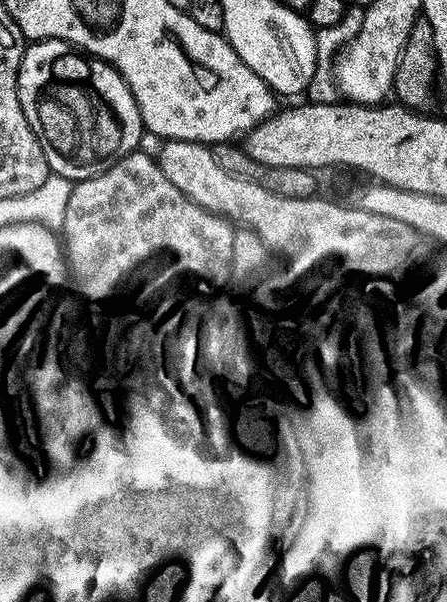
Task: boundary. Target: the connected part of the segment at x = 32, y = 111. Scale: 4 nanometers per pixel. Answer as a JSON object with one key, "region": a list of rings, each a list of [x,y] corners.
{"region":[[[41,41],[28,48],[19,72],[19,98],[25,119],[29,119],[29,127],[33,127],[33,135],[37,135],[45,151],[52,174],[72,183],[88,181],[109,171],[109,167],[136,152],[145,138],[141,111],[123,76],[112,65],[90,61],[63,41]]]}

